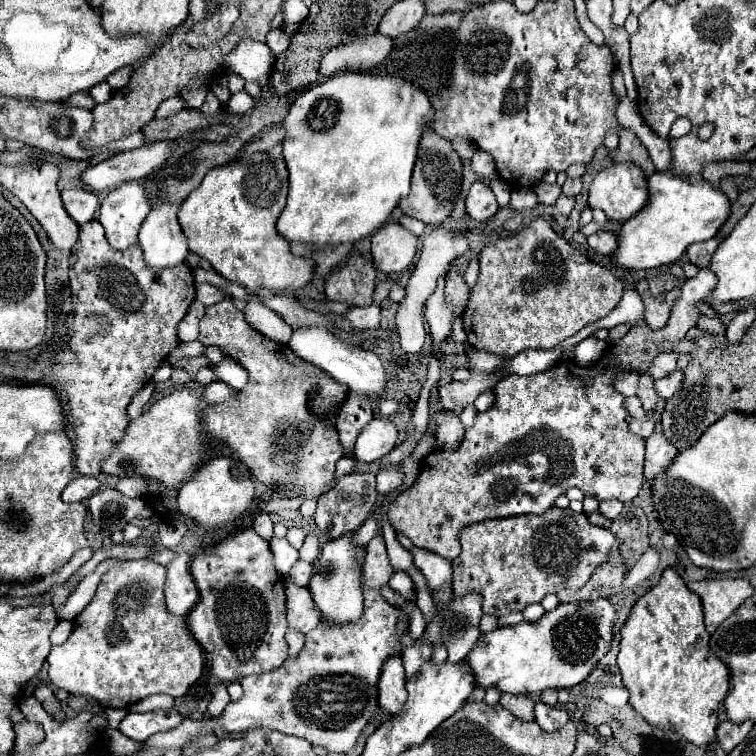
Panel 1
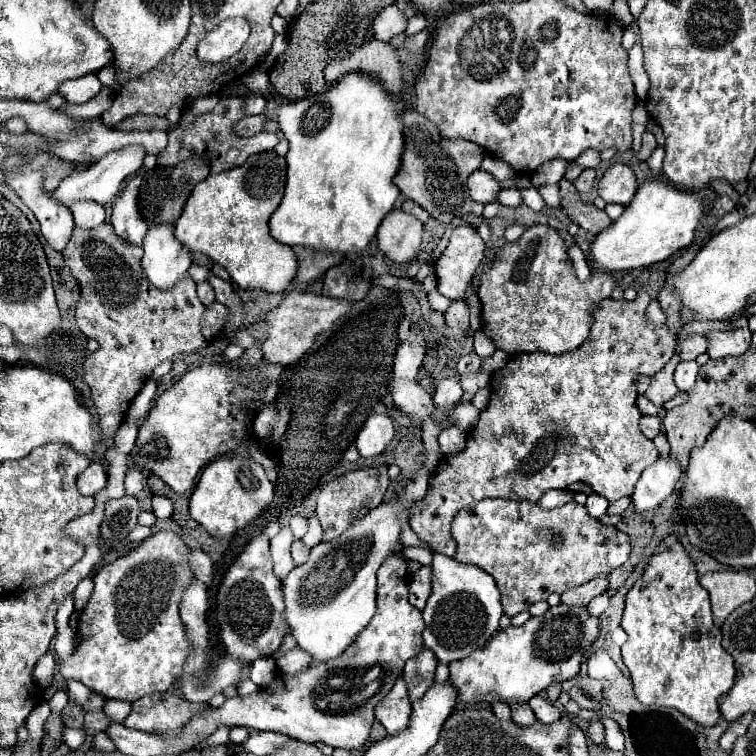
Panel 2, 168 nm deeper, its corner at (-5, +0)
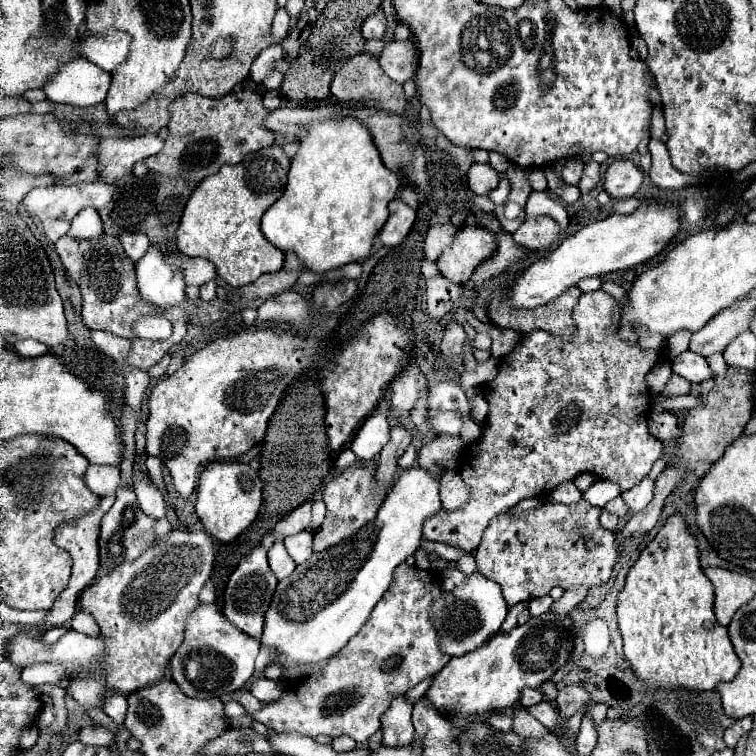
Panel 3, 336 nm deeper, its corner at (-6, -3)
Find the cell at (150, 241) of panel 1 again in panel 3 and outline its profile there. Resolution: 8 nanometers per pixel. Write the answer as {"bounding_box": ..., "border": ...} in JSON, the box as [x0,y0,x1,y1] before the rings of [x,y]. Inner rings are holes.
{"bounding_box":[135,247,185,307],"border":[[[151,247],[145,257],[135,265],[137,289],[143,301],[155,307],[173,307],[185,301],[183,275],[167,261],[157,247]]]}

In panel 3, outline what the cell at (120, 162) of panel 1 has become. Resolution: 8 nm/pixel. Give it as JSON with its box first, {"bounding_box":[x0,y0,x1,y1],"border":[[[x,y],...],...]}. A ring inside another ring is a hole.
{"bounding_box":[23,181,115,221],"border":[[[105,181],[75,183],[75,185],[49,185],[35,187],[23,199],[23,209],[37,219],[67,219],[71,221],[81,209],[101,209],[111,201],[115,193],[113,185]]]}

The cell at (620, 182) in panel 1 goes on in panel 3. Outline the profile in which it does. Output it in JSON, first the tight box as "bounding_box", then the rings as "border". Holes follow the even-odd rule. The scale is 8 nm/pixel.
{"bounding_box":[605,159,643,199],"border":[[[615,159],[605,173],[605,191],[613,199],[633,197],[643,183],[643,173],[631,159]]]}

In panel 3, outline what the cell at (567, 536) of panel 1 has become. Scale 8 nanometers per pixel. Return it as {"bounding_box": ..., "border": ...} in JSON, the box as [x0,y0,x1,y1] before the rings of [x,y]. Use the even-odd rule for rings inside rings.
{"bounding_box":[473,499,619,607],"border":[[[585,499],[571,505],[543,503],[533,511],[513,517],[501,513],[491,519],[483,533],[483,541],[473,551],[477,569],[501,585],[509,607],[543,597],[553,587],[601,585],[611,577],[619,547],[615,533],[601,527],[599,513],[601,509],[589,505]]]}

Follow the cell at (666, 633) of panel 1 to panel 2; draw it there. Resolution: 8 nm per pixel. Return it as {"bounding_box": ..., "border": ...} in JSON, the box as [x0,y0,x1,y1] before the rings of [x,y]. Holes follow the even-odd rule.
{"bounding_box":[622,536,736,726],"border":[[[668,536],[658,552],[652,556],[650,564],[646,566],[642,578],[632,586],[626,596],[626,608],[622,616],[622,628],[628,634],[628,640],[622,646],[624,664],[630,670],[630,678],[634,682],[634,694],[644,706],[658,706],[658,708],[676,708],[686,718],[698,722],[700,726],[714,726],[722,718],[718,708],[718,698],[726,694],[734,686],[736,668],[732,656],[720,646],[720,628],[712,622],[712,606],[710,596],[698,584],[698,574],[684,552],[682,544]]]}

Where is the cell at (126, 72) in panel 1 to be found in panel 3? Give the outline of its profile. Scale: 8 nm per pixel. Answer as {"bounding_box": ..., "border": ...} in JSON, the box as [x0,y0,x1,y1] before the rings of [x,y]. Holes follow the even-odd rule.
{"bounding_box":[81,29,131,71],"border":[[[107,29],[99,35],[87,35],[81,39],[83,57],[91,63],[99,65],[101,69],[113,71],[119,63],[123,63],[129,55],[131,37],[125,31]]]}

